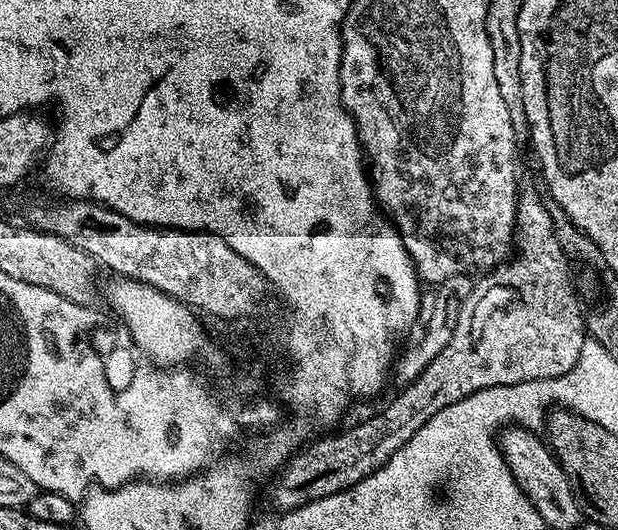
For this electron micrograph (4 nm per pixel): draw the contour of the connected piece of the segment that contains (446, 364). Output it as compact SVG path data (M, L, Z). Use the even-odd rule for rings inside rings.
M523 185L518 191L516 216L514 217L514 246L516 253L509 260L499 262L493 270L485 271L475 281L472 292L462 302L458 317L454 319L451 339L444 350L410 385L401 387L394 400L386 408L342 430L339 434L330 434L319 442L307 441L305 445L291 454L281 471L269 479L270 487L266 490L266 502L277 512L289 512L304 504L312 504L312 500L324 500L324 496L336 496L336 492L344 492L360 480L372 476L404 444L408 442L436 414L440 408L448 404L456 404L456 400L464 400L464 396L472 396L472 392L480 392L484 388L511 386L528 380L544 380L555 378L568 372L578 362L580 348L588 337L584 309L574 295L570 284L571 259L560 248L560 240L556 240L556 232L552 228L552 216L548 216L548 208L532 187Z

